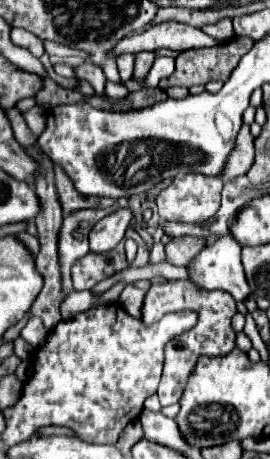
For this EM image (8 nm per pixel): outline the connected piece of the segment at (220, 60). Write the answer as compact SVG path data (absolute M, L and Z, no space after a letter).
M237 37L214 48L198 48L186 50L176 56L176 70L166 80L160 80L160 88L166 90L170 86L184 86L190 88L194 84L206 84L210 80L226 82L232 70L236 68L240 59L254 45L249 39Z

